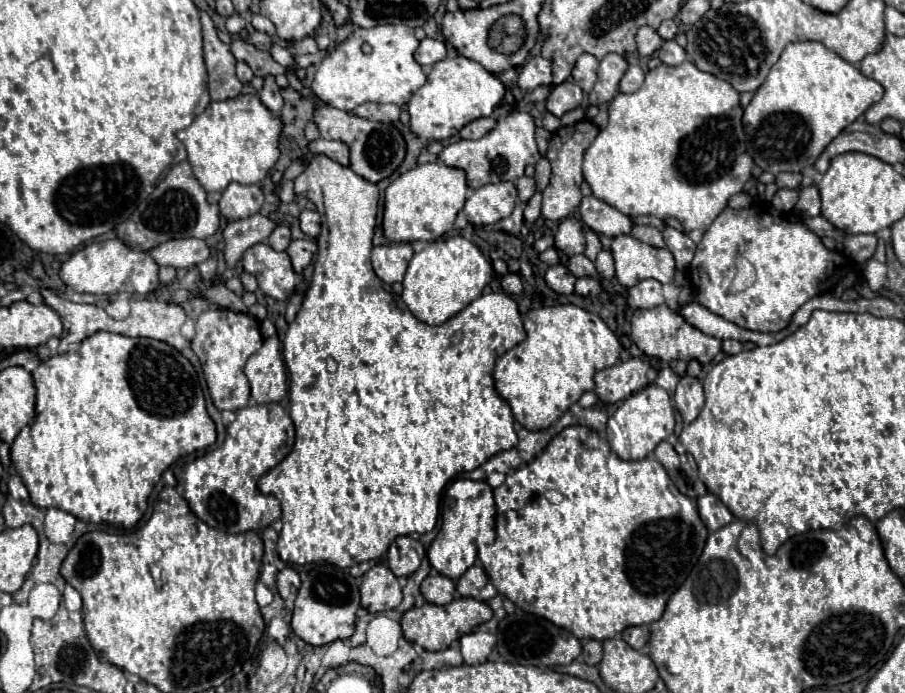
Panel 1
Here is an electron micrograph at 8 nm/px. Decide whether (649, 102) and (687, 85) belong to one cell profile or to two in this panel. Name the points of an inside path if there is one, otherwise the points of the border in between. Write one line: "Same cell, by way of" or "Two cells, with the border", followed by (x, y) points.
Same cell, by way of (644, 99), (659, 91), (678, 90)

